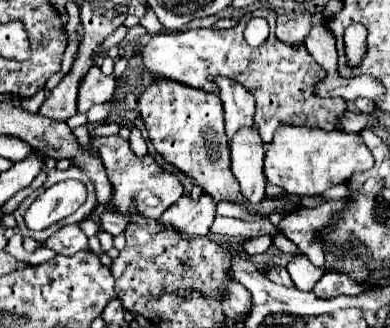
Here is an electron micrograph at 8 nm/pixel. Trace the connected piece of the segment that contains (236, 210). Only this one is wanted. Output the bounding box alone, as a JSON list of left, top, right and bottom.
[216,201,254,219]

